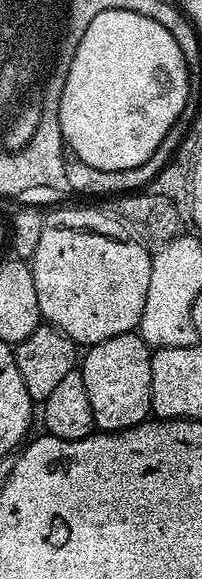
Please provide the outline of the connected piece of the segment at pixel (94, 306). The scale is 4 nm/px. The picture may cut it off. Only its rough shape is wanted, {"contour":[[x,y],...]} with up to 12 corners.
{"contour":[[104,210],[44,217],[38,310],[78,346],[136,332],[152,256]]}

